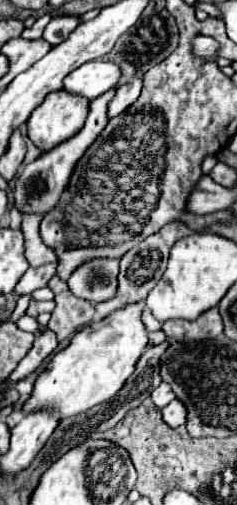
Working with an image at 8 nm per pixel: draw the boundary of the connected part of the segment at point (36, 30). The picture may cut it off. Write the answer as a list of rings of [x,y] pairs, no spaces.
[[[49,16],[39,18],[31,28],[25,28],[25,30],[21,32],[21,36],[23,36],[23,38],[41,38],[41,34],[43,34],[43,30],[45,30],[45,26],[47,26],[49,20],[51,20]]]

